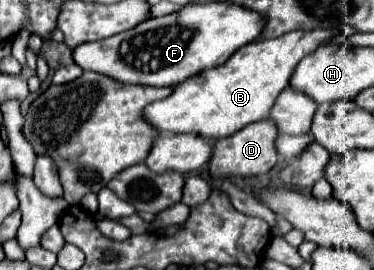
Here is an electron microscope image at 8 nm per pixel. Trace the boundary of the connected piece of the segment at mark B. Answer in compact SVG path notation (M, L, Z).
M348 25L338 29L298 29L274 39L248 43L240 47L240 51L236 51L228 63L208 69L176 85L168 99L150 103L144 115L148 123L158 127L162 133L196 133L212 141L228 137L254 121L266 119L276 103L276 97L290 85L296 65L340 33L352 35L354 31Z

